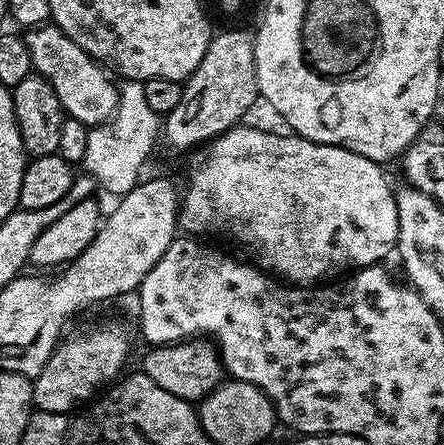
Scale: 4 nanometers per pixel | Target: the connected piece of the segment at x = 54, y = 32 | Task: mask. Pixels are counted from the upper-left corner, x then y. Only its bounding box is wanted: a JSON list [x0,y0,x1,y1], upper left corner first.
[24,24,120,127]

